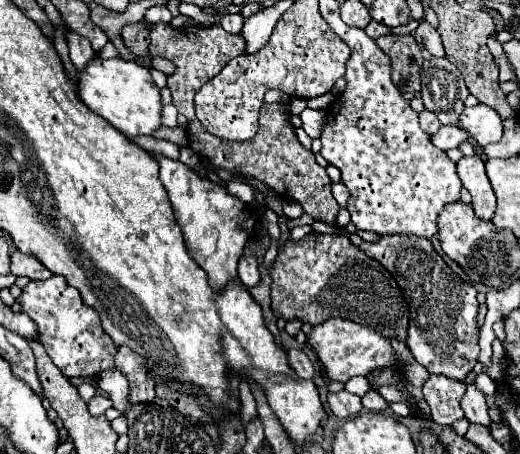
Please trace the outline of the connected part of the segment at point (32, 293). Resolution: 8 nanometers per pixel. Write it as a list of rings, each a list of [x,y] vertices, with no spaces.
[[[51,276],[49,280],[31,280],[23,288],[17,302],[21,304],[21,310],[37,324],[41,334],[39,340],[63,376],[91,378],[115,366],[117,346],[107,336],[107,332],[103,332],[99,314],[83,304],[79,290],[71,288],[63,276]]]

